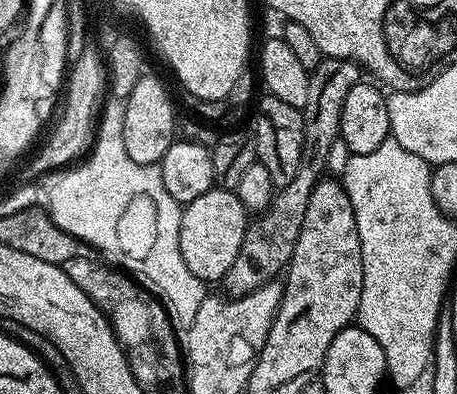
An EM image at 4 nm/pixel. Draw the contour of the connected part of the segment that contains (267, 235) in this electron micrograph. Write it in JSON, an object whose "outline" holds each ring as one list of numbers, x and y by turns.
{"outline":[[324,57,310,72,310,94,307,95,306,105,302,109,304,155,298,161,298,173,294,173,294,181,290,181,273,194,272,206,249,222,246,237,242,241,242,249,238,249,238,257,234,257,234,265,224,274,222,280,222,286,225,287,223,290,229,296,245,295,273,282,279,276,276,274,279,271,281,274,292,260,294,245,298,245,298,233,302,233,302,217,306,213,306,205,310,205,310,193,316,182,325,174,330,145,340,137,340,118,346,93,350,93,352,86,361,82,361,79,360,64,352,63,349,59]]}

